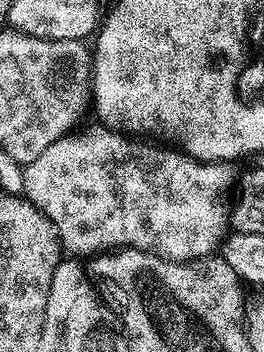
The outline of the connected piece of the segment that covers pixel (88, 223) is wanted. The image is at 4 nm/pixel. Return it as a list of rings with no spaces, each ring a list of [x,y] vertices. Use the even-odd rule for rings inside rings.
[[[94,127],[85,129],[80,136],[62,136],[49,146],[49,150],[37,154],[37,158],[23,168],[22,195],[41,209],[49,222],[53,222],[64,249],[79,258],[91,258],[120,248],[140,248],[142,252],[152,252],[167,260],[206,261],[212,255],[210,252],[222,245],[229,232],[227,191],[231,187],[232,191],[237,184],[235,164],[198,160],[186,156],[174,146],[148,142],[111,128]]]

